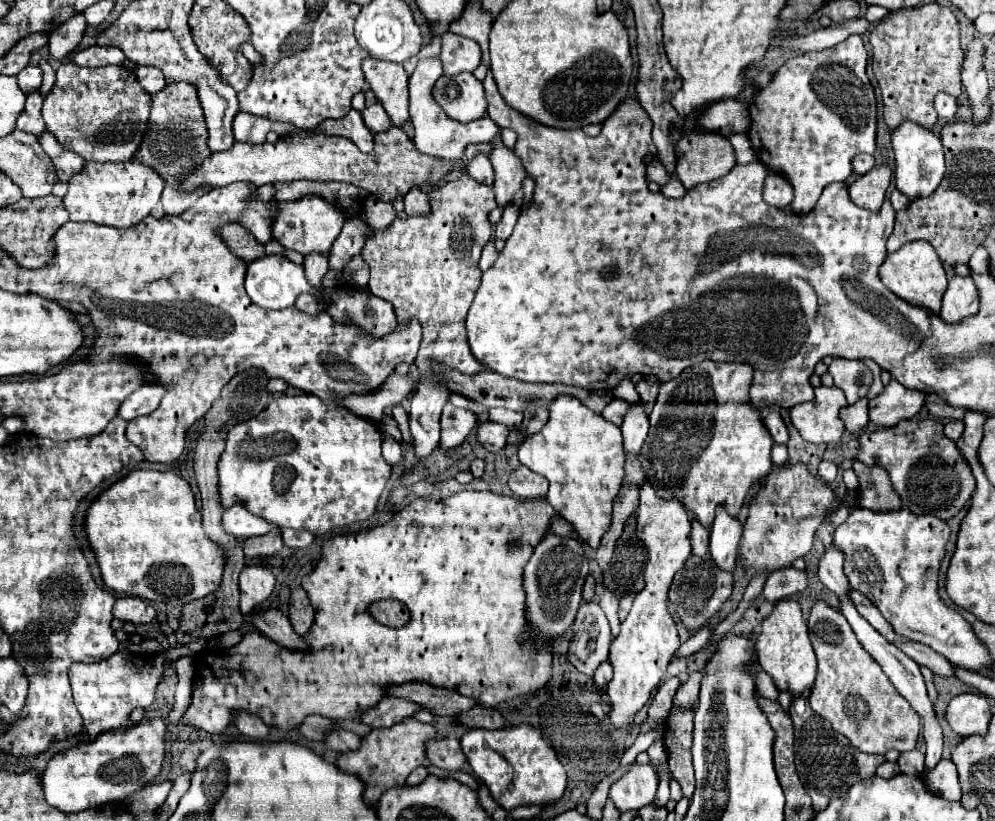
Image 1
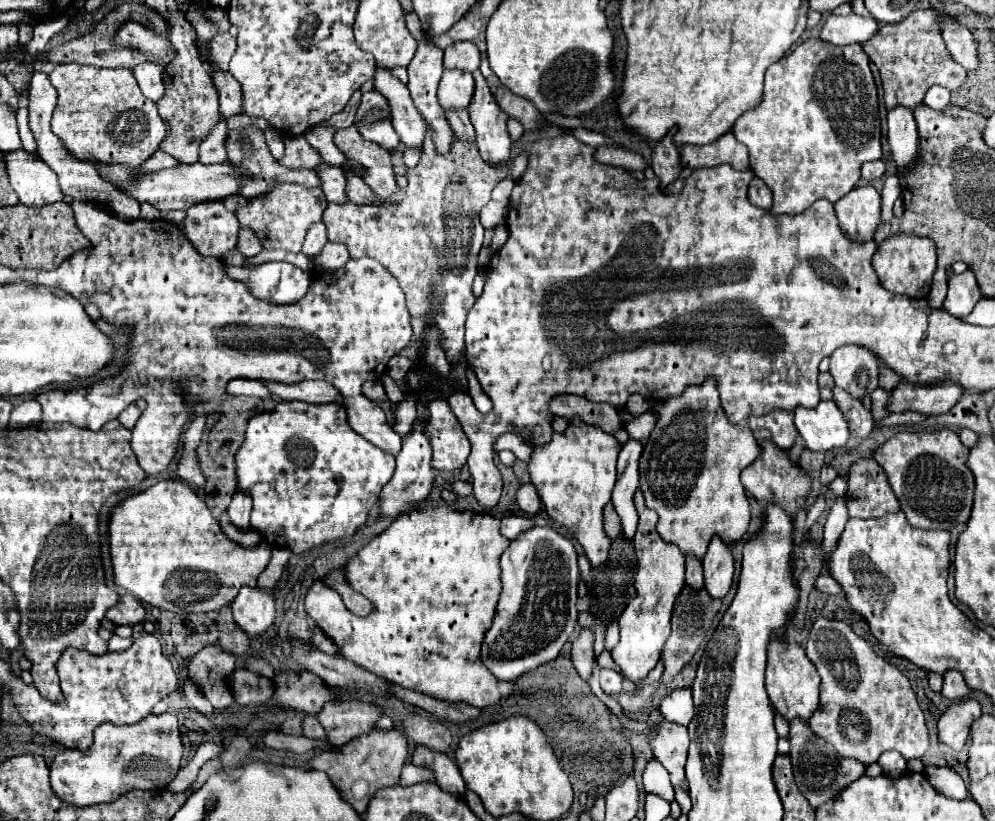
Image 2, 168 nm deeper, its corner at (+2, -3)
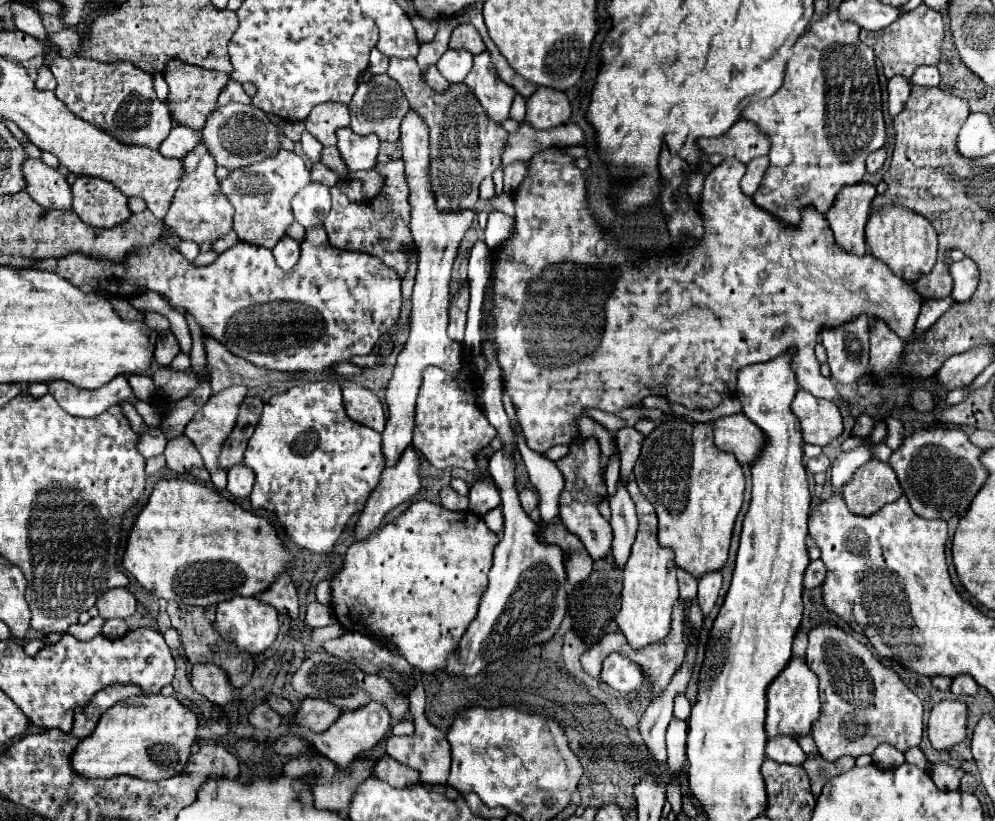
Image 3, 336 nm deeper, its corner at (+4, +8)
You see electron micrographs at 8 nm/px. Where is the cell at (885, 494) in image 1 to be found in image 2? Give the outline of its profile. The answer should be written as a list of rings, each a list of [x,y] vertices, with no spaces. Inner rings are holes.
[[[860,459],[850,467],[846,497],[850,517],[876,519],[900,511],[898,499],[888,485],[886,473],[874,459]]]

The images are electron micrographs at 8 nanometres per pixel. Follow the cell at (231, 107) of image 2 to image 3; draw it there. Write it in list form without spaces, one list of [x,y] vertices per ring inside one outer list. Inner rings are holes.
[[[228,80],[228,86],[222,90],[222,94],[220,94],[220,98],[218,98],[218,104],[220,104],[220,106],[230,104],[230,102],[250,104],[250,98],[248,98],[246,92],[242,90],[240,82],[236,82],[236,80]]]

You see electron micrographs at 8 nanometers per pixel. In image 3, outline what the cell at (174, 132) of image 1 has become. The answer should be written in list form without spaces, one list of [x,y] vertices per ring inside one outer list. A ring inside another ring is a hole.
[[[172,58],[166,68],[164,68],[164,80],[168,82],[170,94],[168,94],[168,110],[170,116],[176,124],[188,126],[196,132],[202,132],[208,116],[216,110],[216,100],[220,92],[224,90],[228,76],[224,72],[214,72],[214,70],[204,70],[204,68],[194,68],[192,64],[186,64],[178,58]]]

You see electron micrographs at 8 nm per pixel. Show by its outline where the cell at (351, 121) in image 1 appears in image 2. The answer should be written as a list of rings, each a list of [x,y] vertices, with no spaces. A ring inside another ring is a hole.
[[[356,127],[338,129],[334,135],[334,143],[350,163],[358,163],[362,167],[362,179],[376,195],[390,199],[398,191],[390,151],[362,139]]]

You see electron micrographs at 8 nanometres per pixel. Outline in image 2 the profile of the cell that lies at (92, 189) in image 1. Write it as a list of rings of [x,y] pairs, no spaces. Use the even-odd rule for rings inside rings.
[[[158,149],[144,165],[140,165],[140,173],[154,173],[154,171],[160,171],[164,167],[176,167],[178,165],[178,159],[174,159],[172,155],[168,155],[166,151]]]

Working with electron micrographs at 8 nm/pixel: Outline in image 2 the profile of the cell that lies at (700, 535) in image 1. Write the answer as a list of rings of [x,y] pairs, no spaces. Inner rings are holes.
[[[686,557],[686,585],[702,589],[702,563],[696,557]]]

